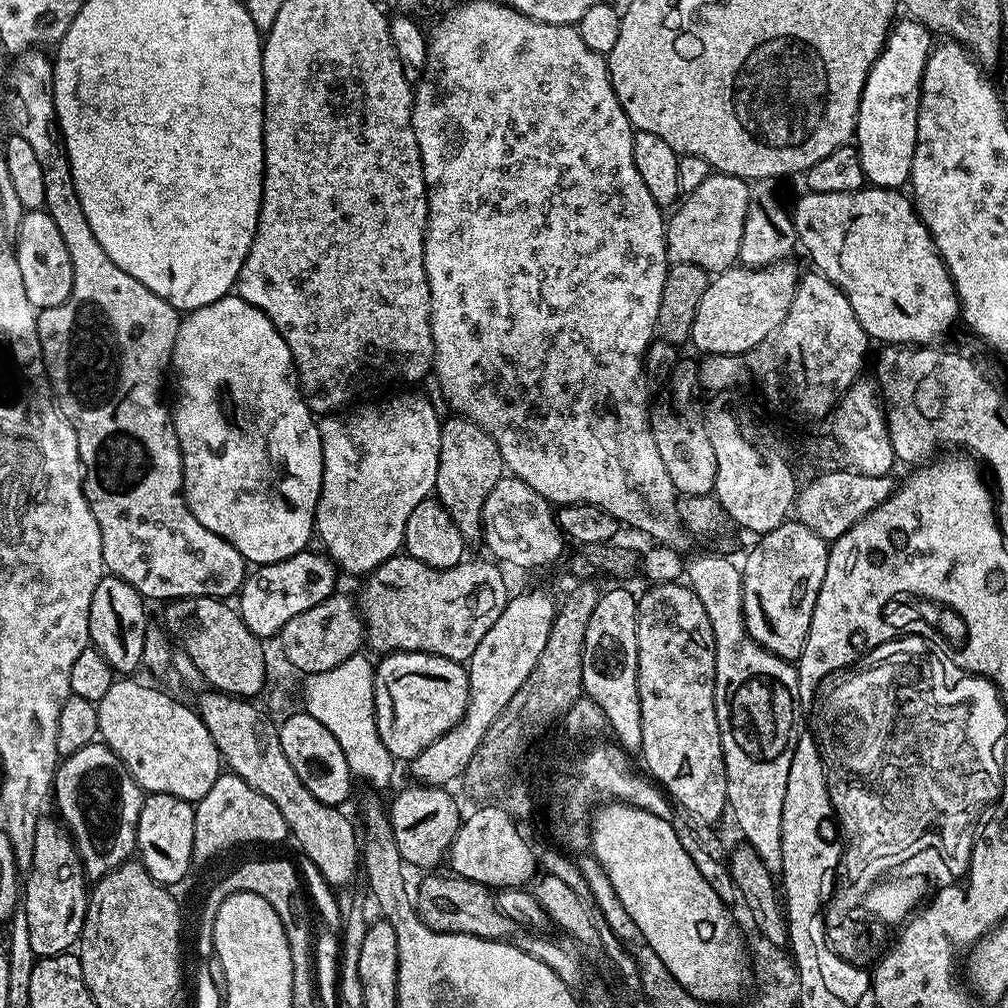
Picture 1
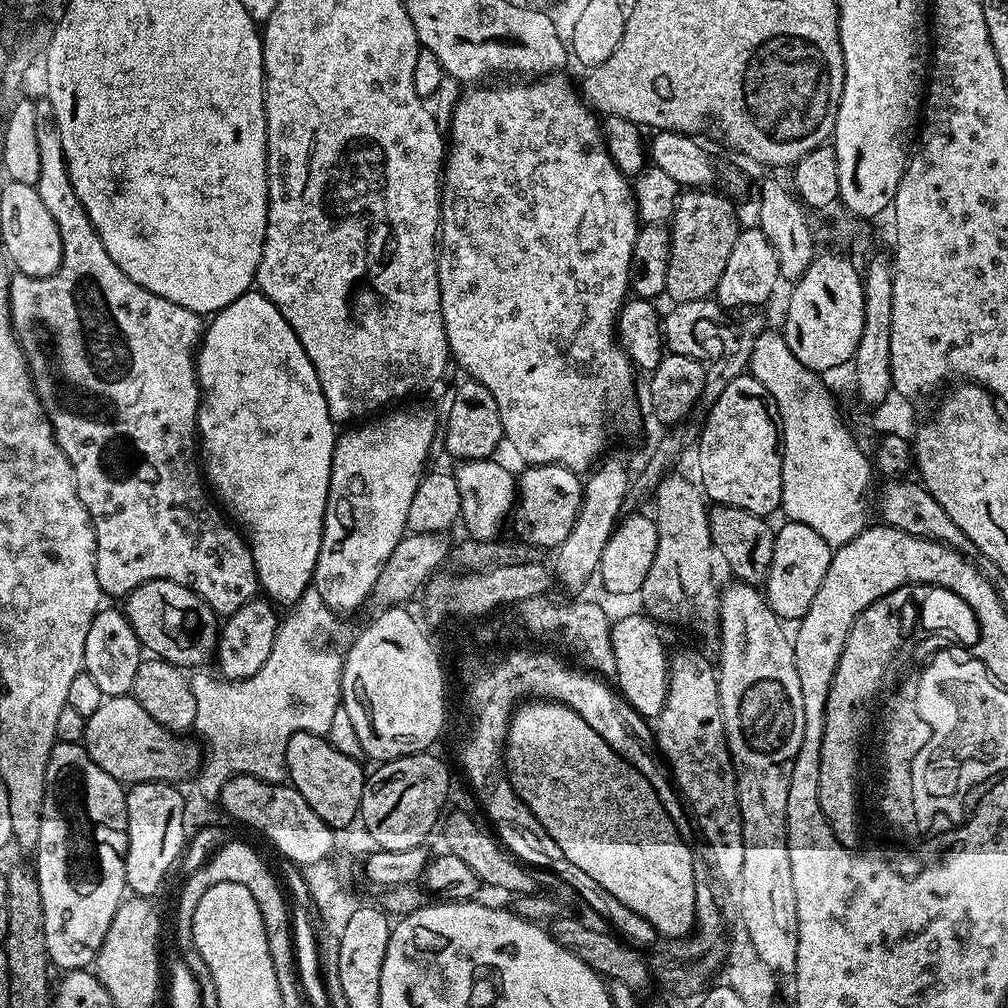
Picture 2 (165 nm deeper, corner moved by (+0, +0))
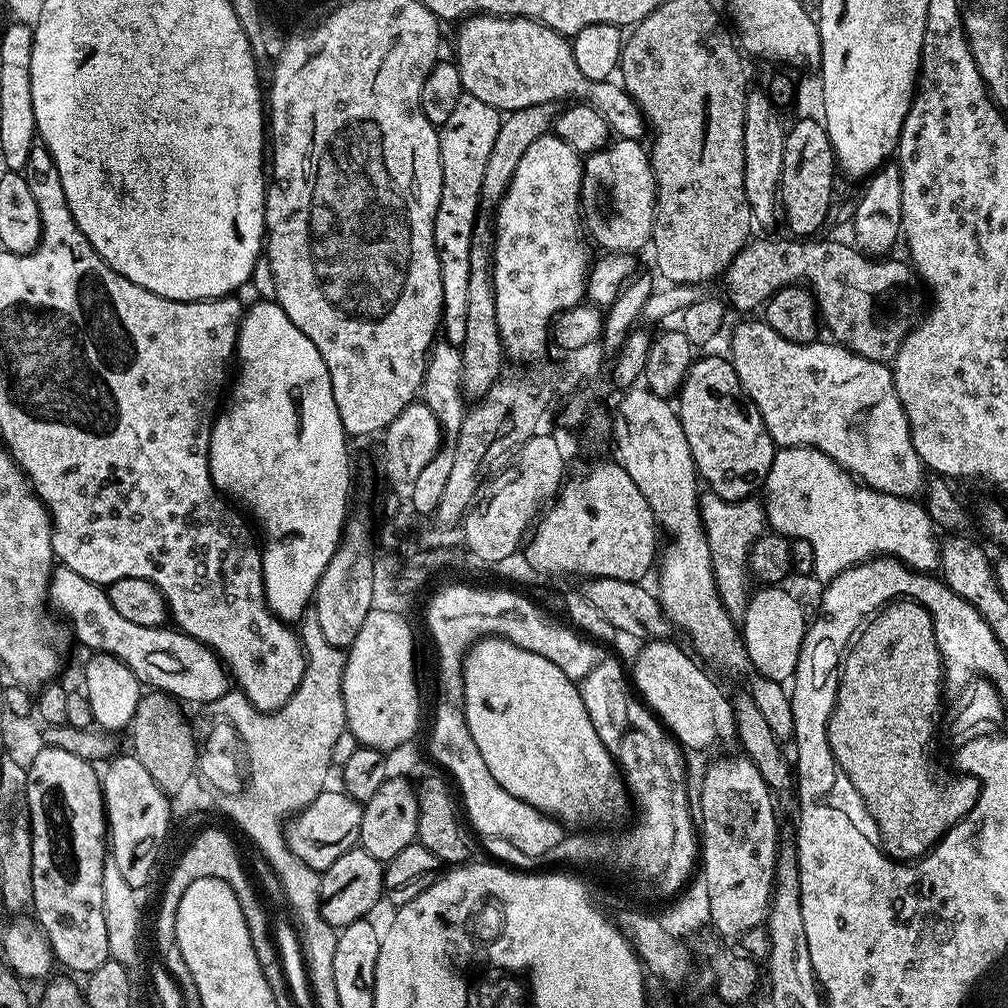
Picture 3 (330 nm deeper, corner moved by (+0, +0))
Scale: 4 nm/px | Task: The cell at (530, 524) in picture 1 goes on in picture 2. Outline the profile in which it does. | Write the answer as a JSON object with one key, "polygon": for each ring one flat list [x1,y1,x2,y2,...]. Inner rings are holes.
{"polygon":[[494,458,487,460,461,460,455,463,452,473,458,482,460,522,464,524,467,537,473,540,488,541,495,539,504,520,513,513,518,499,518,480]]}

